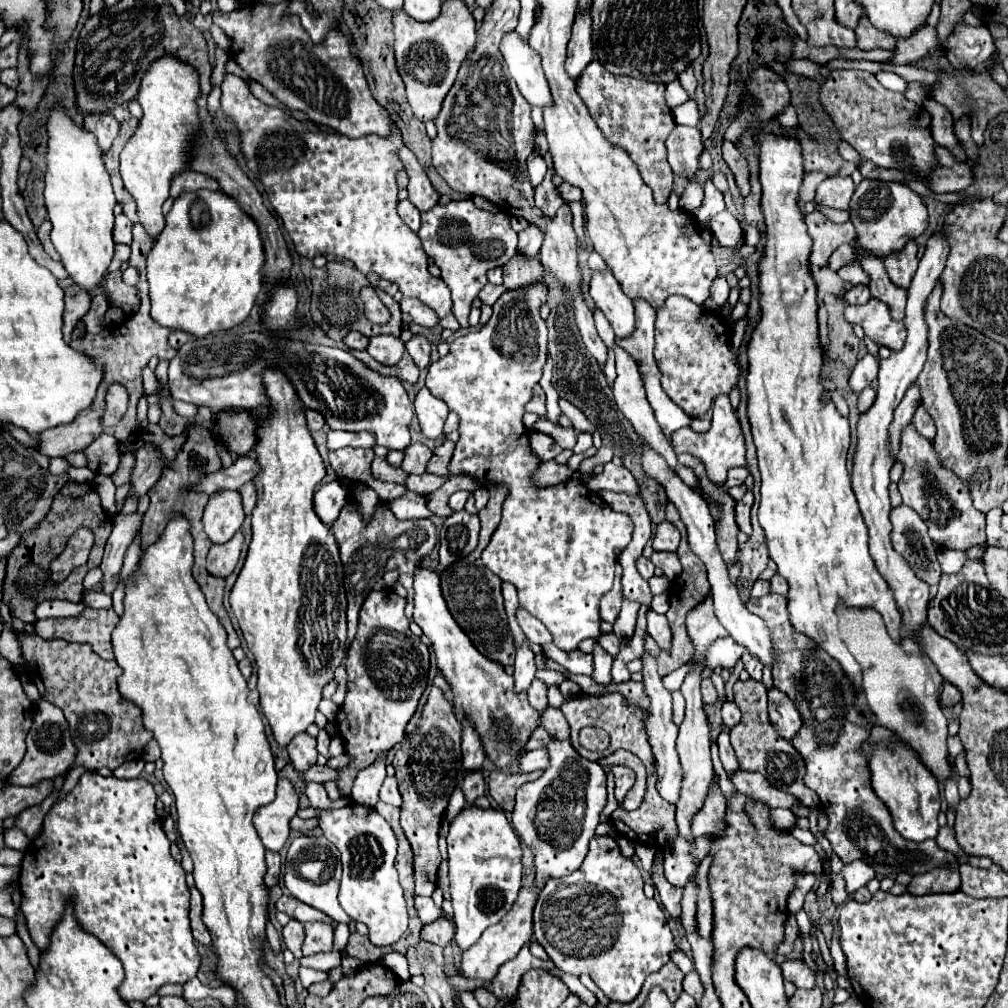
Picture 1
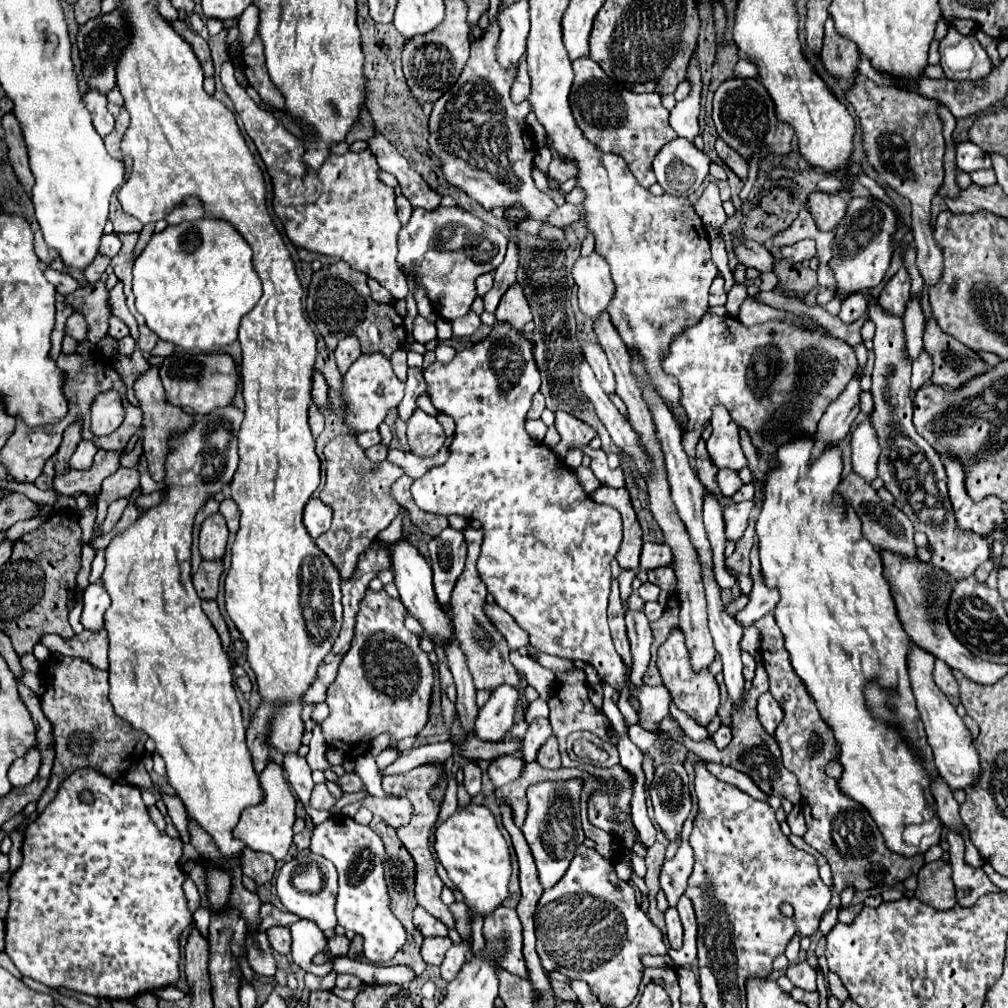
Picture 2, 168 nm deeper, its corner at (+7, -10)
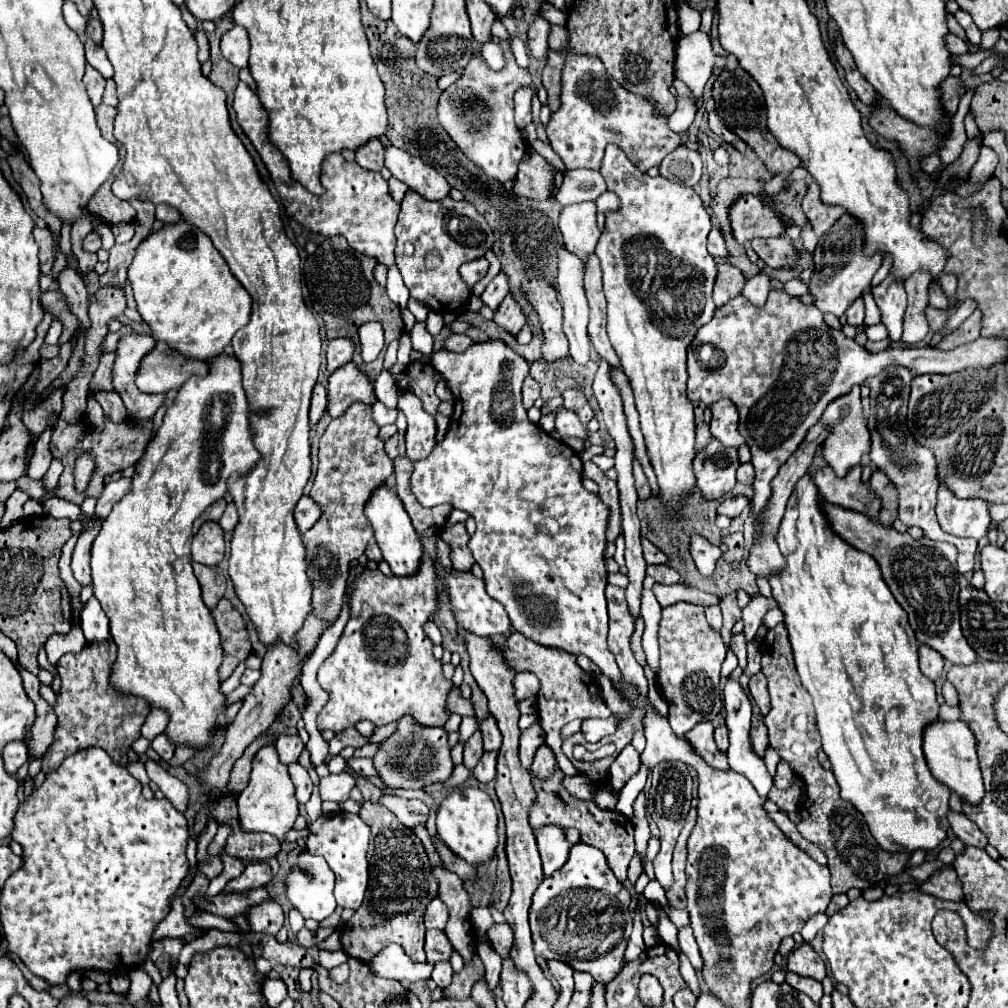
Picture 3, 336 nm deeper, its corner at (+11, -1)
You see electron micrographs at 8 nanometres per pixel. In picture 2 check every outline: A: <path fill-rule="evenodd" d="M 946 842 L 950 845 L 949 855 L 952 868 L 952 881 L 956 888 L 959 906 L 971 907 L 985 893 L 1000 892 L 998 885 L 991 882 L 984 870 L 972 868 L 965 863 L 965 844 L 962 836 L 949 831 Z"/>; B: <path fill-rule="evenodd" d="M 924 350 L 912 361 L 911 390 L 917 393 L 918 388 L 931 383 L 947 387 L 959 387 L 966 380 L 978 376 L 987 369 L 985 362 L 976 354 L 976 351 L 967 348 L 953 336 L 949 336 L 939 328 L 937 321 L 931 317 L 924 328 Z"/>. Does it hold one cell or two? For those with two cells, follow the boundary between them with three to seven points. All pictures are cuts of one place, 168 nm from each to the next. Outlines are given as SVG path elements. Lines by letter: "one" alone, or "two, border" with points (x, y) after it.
A: one
B: two, border (924, 348), (933, 362), (930, 380)

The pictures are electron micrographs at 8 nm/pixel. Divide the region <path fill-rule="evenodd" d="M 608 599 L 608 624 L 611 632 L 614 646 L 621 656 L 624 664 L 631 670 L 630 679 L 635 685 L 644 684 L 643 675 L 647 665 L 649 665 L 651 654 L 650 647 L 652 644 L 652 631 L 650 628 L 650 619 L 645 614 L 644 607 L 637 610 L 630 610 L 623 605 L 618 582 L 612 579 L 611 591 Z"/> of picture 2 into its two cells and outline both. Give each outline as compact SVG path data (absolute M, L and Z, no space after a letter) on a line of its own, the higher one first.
M612 579L611 591L608 599L608 624L614 646L624 664L632 669L632 654L625 623L626 606L623 605L618 582Z
M644 607L637 610L626 609L625 623L632 654L630 679L635 685L644 684L643 675L651 658L652 631L650 621L645 614Z

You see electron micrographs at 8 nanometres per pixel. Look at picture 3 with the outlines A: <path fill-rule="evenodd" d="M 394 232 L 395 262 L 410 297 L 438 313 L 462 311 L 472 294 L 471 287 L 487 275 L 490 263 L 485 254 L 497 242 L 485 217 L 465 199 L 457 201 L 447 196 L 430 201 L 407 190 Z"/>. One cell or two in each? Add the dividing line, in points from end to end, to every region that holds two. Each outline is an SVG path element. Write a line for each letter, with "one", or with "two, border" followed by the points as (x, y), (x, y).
A: two, border (484, 257), (468, 260), (458, 270), (458, 273), (470, 288)

